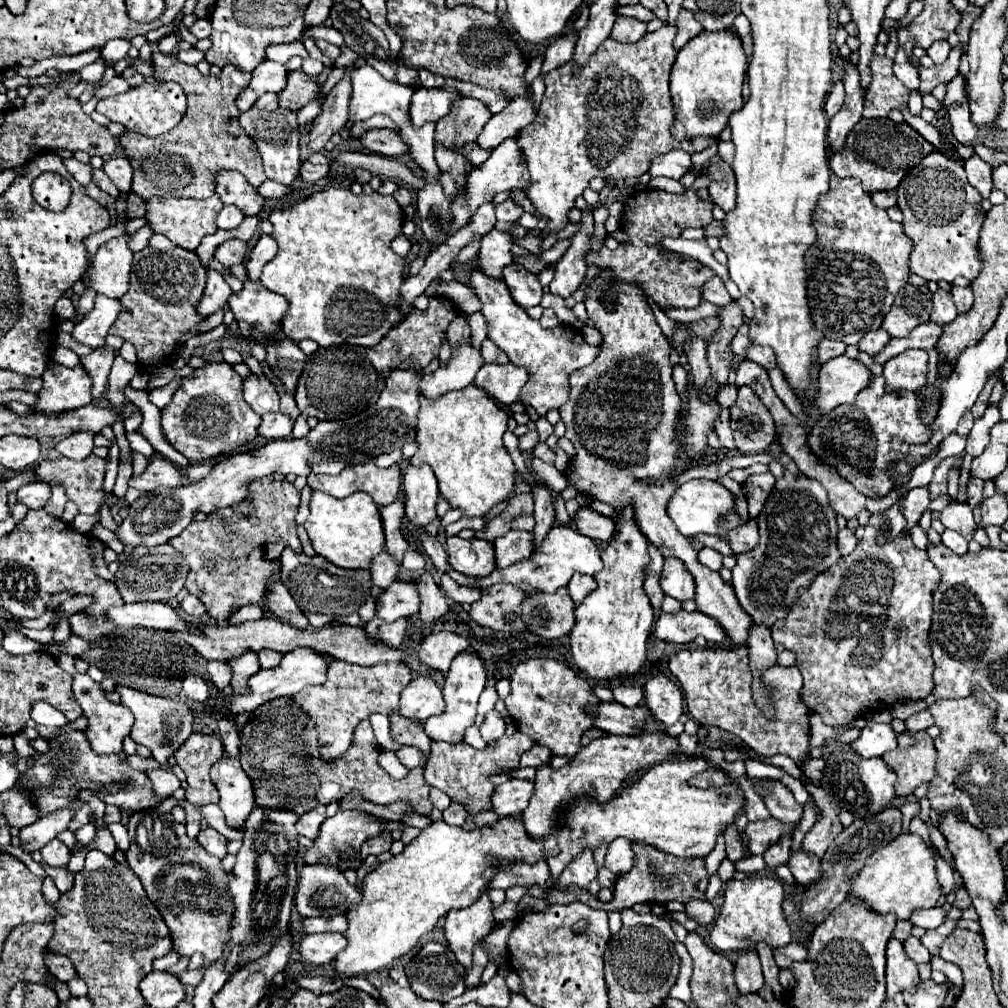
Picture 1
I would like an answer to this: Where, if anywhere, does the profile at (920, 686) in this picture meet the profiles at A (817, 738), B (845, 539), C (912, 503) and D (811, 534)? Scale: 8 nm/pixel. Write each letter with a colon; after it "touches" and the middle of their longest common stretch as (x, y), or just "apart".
A: touches (827, 724)
B: touches (852, 551)
C: touches (903, 517)
D: touches (802, 587)

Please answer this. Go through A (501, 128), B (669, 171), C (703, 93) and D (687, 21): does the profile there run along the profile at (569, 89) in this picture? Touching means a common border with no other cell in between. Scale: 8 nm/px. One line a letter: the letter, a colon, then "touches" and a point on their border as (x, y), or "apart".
A: touches (528, 125)
B: touches (660, 155)
C: touches (671, 101)
D: touches (674, 38)

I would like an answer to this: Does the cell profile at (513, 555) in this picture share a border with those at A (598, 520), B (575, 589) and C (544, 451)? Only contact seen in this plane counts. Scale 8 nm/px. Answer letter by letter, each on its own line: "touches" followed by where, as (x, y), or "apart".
A: apart
B: apart
C: apart

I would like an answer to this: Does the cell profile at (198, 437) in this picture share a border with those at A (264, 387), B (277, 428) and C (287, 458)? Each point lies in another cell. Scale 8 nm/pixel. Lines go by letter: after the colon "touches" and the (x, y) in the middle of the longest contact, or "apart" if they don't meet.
A: touches (247, 401)
B: touches (258, 427)
C: touches (234, 451)

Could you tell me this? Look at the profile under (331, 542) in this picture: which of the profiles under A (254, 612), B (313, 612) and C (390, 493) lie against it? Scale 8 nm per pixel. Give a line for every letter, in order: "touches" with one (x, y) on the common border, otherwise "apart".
A: apart
B: touches (338, 565)
C: touches (349, 495)

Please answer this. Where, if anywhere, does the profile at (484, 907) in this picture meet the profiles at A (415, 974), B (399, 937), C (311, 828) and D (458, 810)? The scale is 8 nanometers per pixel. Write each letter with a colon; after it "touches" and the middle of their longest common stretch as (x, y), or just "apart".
A: touches (455, 957)
B: touches (467, 906)
C: apart
D: apart

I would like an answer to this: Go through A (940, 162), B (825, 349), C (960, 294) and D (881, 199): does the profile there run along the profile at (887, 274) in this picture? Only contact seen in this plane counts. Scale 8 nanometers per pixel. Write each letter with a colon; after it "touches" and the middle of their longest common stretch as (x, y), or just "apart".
A: touches (911, 246)
B: touches (835, 339)
C: apart
D: touches (876, 205)

